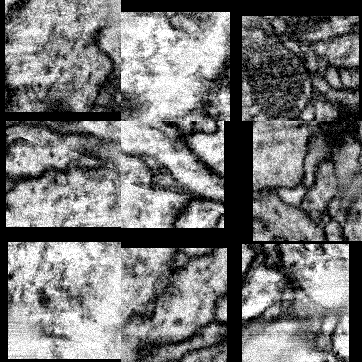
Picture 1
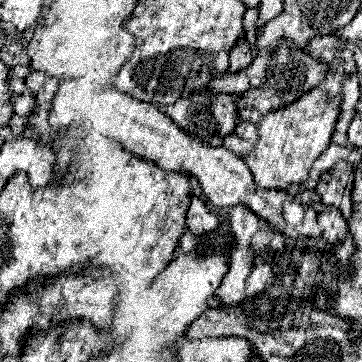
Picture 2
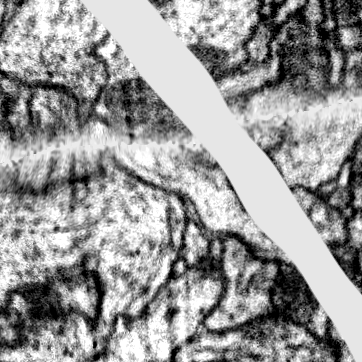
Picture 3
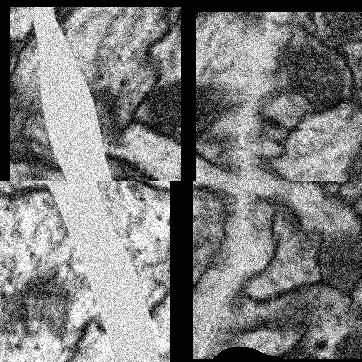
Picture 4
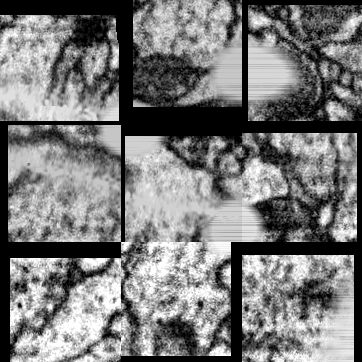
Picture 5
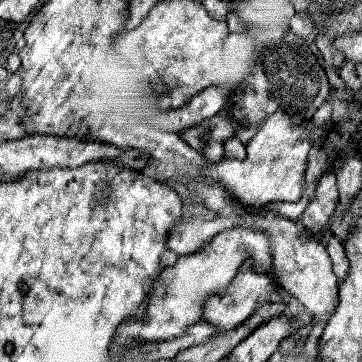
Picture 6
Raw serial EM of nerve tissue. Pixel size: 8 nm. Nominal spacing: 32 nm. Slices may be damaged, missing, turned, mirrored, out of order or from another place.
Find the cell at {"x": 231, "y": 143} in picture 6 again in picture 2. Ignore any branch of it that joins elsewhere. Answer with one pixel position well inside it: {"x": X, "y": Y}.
{"x": 238, "y": 146}

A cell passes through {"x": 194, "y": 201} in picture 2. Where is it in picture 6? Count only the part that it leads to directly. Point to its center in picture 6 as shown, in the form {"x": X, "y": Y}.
{"x": 187, "y": 237}

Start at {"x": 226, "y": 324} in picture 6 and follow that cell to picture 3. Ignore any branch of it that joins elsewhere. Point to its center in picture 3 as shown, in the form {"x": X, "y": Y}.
{"x": 248, "y": 297}

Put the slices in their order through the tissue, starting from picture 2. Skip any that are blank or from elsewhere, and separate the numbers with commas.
2, 3, 4, 5, 1, 6

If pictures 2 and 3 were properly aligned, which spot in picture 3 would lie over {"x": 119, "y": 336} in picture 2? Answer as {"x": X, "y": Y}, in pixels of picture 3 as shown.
{"x": 104, "y": 337}

